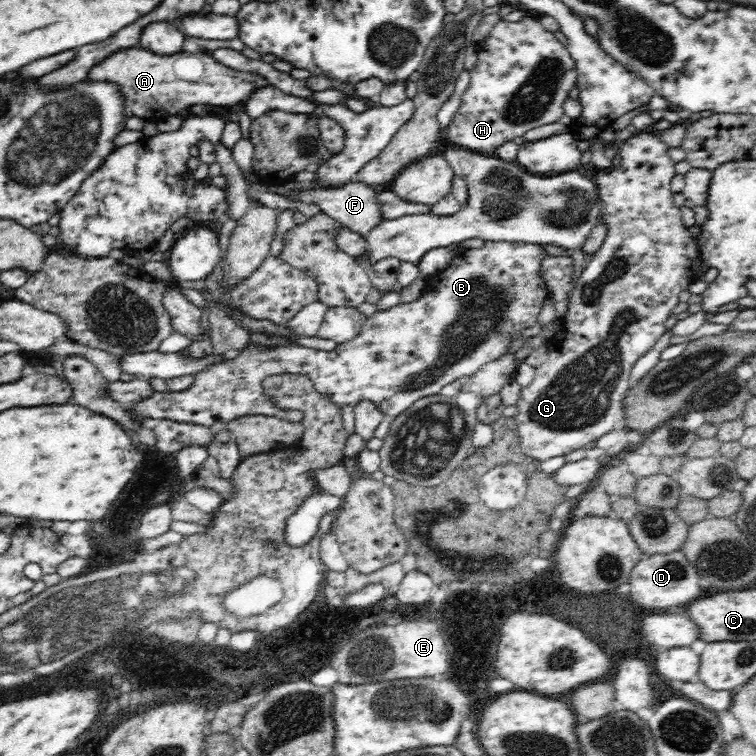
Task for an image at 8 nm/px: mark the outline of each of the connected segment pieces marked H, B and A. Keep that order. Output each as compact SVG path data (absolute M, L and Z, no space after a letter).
M524 17L518 22L503 18L488 32L488 36L477 44L477 61L469 70L471 76L464 92L458 112L452 122L444 128L446 140L453 144L467 146L469 150L492 155L496 147L526 130L556 122L562 116L562 104L568 98L568 91L576 86L577 70L575 60L552 32L548 32L539 18Z
M485 241L482 248L461 249L460 252L452 259L452 262L450 262L450 266L439 271L435 275L431 285L422 292L416 301L408 304L398 304L398 306L394 306L394 308L390 308L390 310L376 312L371 317L367 317L360 334L358 334L356 338L337 344L332 350L316 350L314 348L304 348L303 346L294 346L290 344L262 345L262 342L256 343L254 345L248 345L244 350L241 350L235 355L231 355L229 358L226 358L226 360L212 363L210 366L207 366L200 372L197 372L195 375L193 375L194 382L192 382L192 386L186 388L186 390L182 390L181 392L154 391L152 394L150 394L150 396L146 396L144 400L136 400L136 402L125 404L125 406L129 406L128 413L130 413L134 419L138 419L138 421L150 424L158 422L161 419L167 419L187 425L202 425L205 427L210 427L212 423L221 422L225 425L236 418L252 415L274 416L277 418L282 418L283 420L288 420L290 422L301 422L303 415L300 413L300 411L278 409L272 405L271 400L264 395L263 383L264 380L267 380L268 378L282 376L282 374L302 374L302 376L306 377L306 383L311 383L318 393L322 394L326 398L329 398L329 400L338 406L350 404L355 407L358 402L374 402L385 414L396 418L400 414L404 413L404 410L408 410L410 406L413 406L418 400L421 400L425 397L440 395L441 389L447 384L453 383L457 380L467 380L468 378L472 377L472 375L476 374L483 364L500 358L500 356L507 351L507 348L511 342L511 336L515 332L522 331L532 326L538 320L538 314L540 314L542 302L544 302L545 298L551 296L544 279L539 275L540 263L542 262L544 255L546 254L544 251L542 251L541 245L526 244L524 242L512 243Z
M141 47L116 50L100 64L90 68L88 82L111 82L119 88L126 117L139 116L152 120L156 112L176 115L183 108L193 104L213 104L231 107L243 104L243 100L256 87L270 85L262 77L234 71L206 54L178 52L161 55Z

